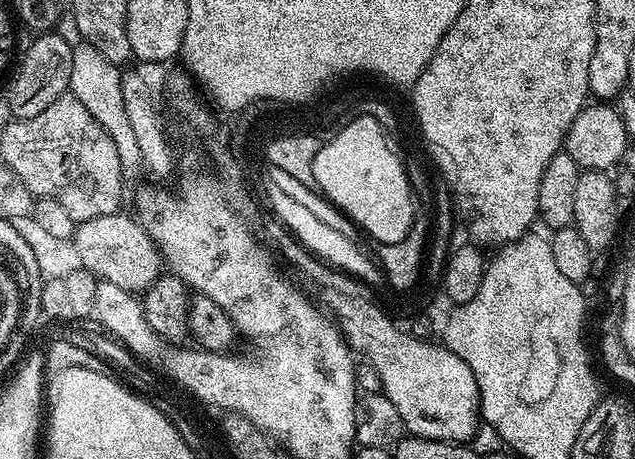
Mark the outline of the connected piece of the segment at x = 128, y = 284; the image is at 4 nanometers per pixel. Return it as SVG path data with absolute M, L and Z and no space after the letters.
M124 212L79 223L72 244L83 269L101 281L117 284L118 288L135 294L147 290L164 268L163 258L152 238L137 219L131 219Z

